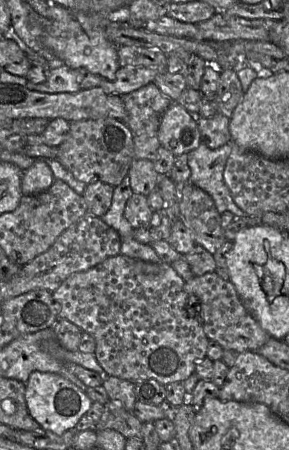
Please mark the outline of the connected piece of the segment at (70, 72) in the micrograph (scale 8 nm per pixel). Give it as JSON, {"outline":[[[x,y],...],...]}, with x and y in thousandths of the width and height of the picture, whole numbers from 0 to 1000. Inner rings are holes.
{"outline":[[[204,136],[201,142],[159,153],[159,178],[145,184],[97,180],[93,198],[166,207],[263,207],[280,200],[266,180],[260,156]]]}

